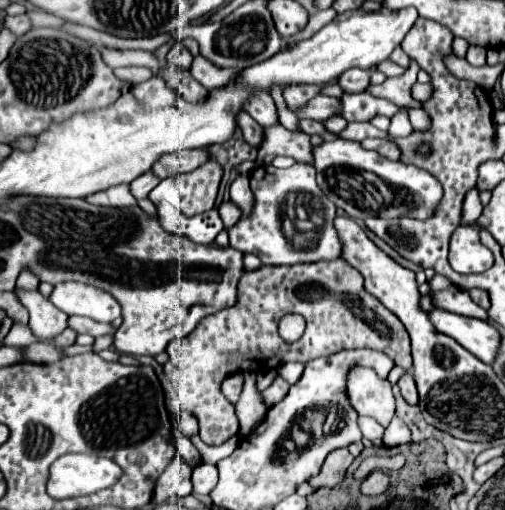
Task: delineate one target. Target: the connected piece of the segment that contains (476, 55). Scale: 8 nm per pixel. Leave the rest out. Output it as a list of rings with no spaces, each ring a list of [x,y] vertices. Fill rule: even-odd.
[[[469,45],[469,49],[467,49],[467,61],[471,65],[475,65],[475,67],[481,67],[481,65],[485,65],[485,53],[487,53],[485,47]]]

